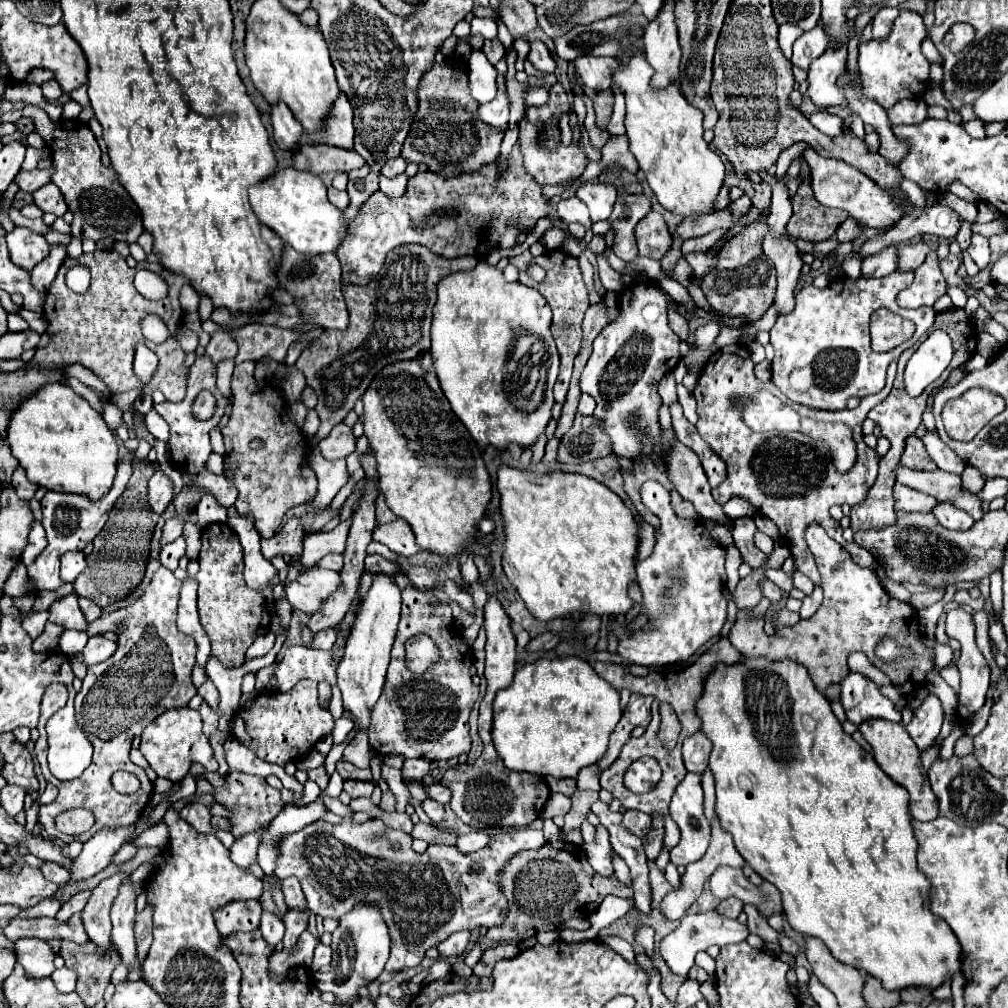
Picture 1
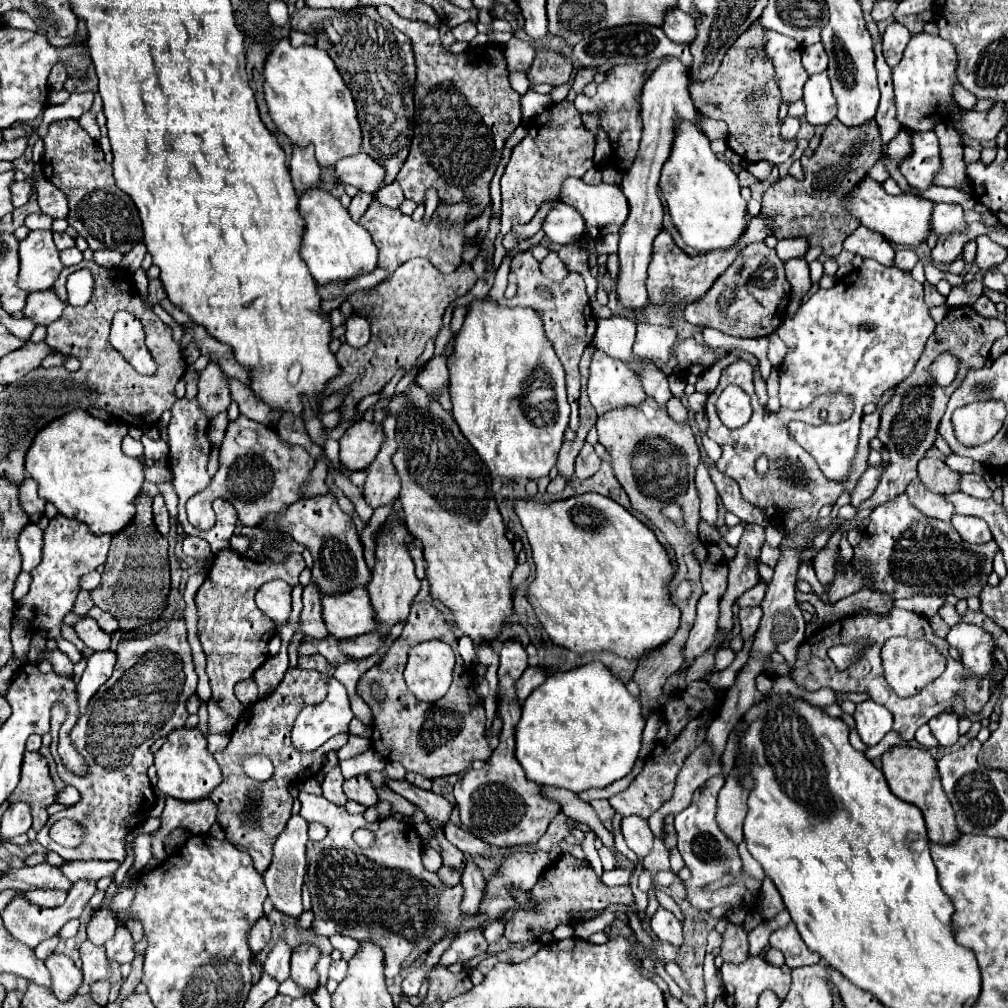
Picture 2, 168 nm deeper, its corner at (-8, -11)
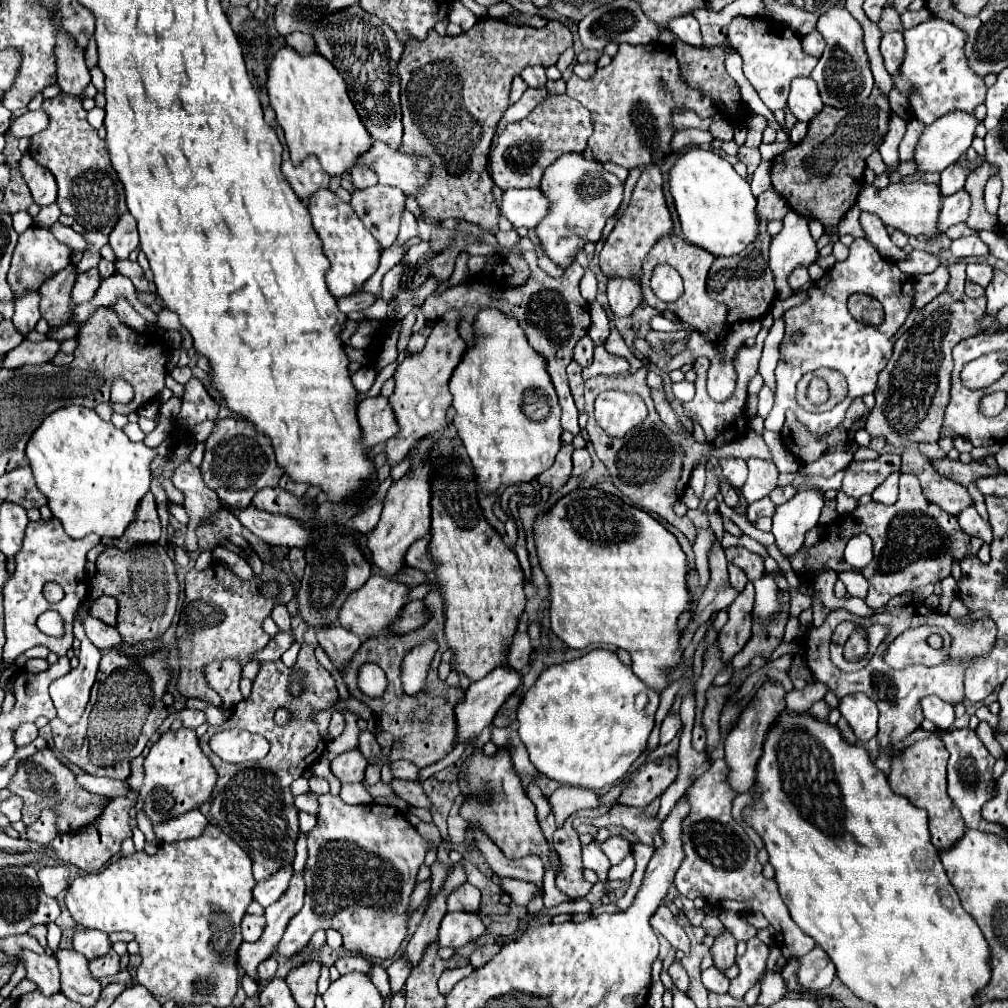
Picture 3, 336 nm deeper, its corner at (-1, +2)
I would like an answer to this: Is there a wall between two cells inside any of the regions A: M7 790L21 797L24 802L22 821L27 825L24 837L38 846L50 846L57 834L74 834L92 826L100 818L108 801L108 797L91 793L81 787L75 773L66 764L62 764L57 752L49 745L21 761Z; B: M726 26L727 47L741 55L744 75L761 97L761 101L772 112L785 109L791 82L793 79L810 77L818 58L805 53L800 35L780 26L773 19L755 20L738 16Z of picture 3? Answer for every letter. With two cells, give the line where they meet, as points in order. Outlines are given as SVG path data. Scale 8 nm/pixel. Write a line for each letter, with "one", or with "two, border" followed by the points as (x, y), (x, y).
A: two, border (28, 828), (46, 808), (49, 808), (56, 814), (55, 830), (58, 833)
B: one

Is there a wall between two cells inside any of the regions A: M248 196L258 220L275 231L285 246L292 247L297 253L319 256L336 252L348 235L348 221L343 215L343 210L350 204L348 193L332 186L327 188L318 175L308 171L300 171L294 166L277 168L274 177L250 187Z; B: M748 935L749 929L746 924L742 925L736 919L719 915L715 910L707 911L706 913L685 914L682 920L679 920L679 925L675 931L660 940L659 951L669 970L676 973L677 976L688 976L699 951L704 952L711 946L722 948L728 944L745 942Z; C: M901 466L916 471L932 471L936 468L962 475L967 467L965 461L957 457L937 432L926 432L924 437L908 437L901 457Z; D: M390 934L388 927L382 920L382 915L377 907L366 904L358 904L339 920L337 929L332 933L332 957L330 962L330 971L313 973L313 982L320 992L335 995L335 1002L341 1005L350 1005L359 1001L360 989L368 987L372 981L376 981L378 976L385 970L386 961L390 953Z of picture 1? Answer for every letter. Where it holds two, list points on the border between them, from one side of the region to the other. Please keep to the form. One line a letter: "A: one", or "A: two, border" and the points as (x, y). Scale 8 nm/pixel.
A: two, border (327, 188), (327, 198), (337, 208), (342, 210)
B: one
C: two, border (922, 438), (921, 440), (927, 454), (937, 467)
D: one

